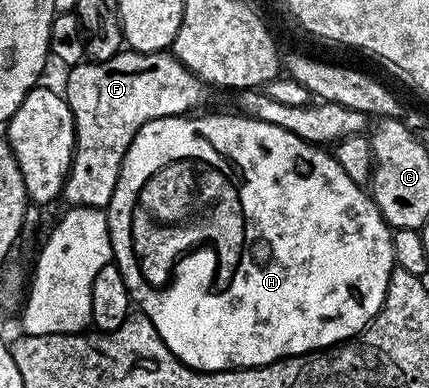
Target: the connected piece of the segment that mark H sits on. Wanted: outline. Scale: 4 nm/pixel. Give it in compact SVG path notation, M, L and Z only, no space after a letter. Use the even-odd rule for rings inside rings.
M202 114L165 116L140 126L136 138L132 138L128 146L128 154L124 154L116 190L112 190L110 203L104 209L110 227L110 245L114 251L112 260L118 265L137 311L156 326L156 334L160 334L168 350L172 350L178 360L199 372L259 368L285 360L288 356L305 356L308 352L331 348L361 332L382 309L388 278L396 266L392 250L394 232L375 206L369 191L363 185L352 182L352 178L344 174L344 166L340 166L325 147L310 144L280 126L251 120L245 114L198 115Z

